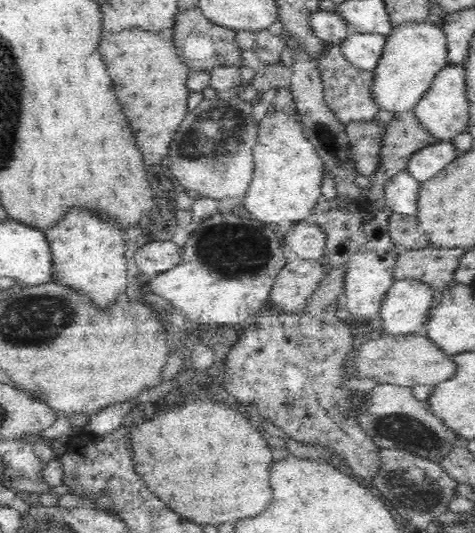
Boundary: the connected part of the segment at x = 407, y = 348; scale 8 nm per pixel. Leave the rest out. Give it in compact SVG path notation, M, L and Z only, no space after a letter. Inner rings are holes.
M414 333L385 334L378 340L362 344L353 365L357 365L357 376L361 378L369 378L372 382L373 378L377 377L385 384L406 387L414 387L417 384L435 387L441 382L455 378L459 372L459 363L452 354L447 353L429 335L420 336Z

